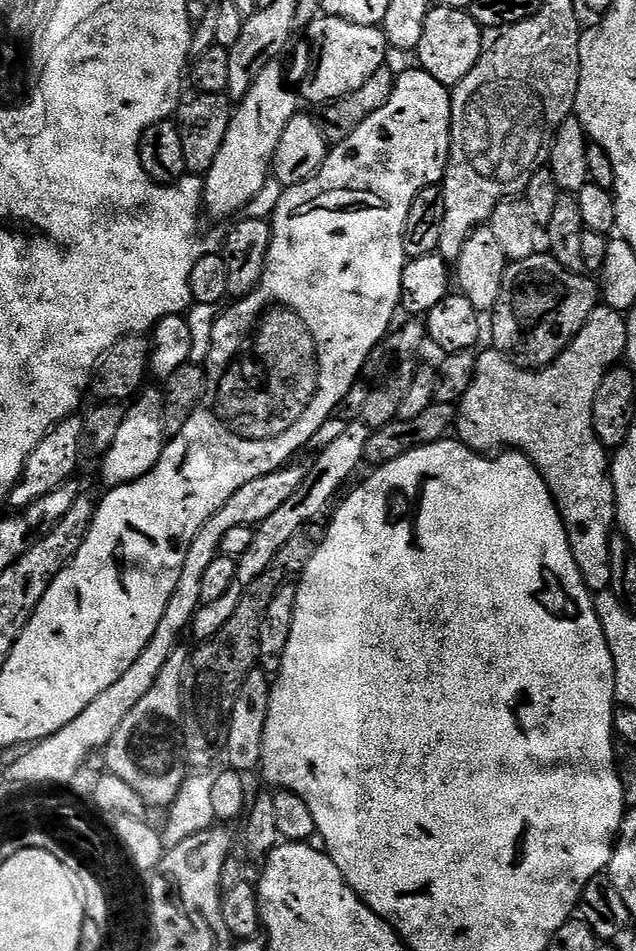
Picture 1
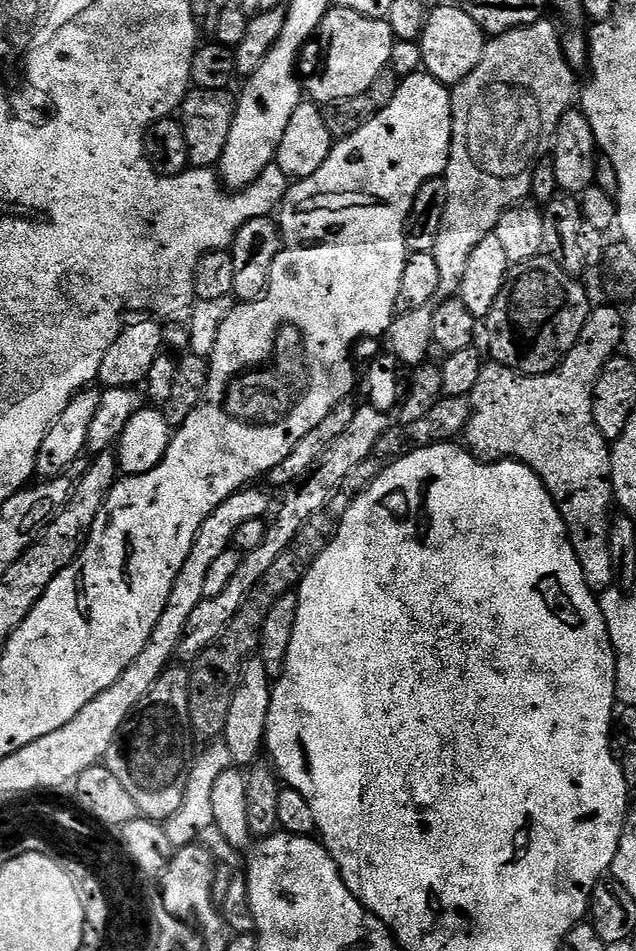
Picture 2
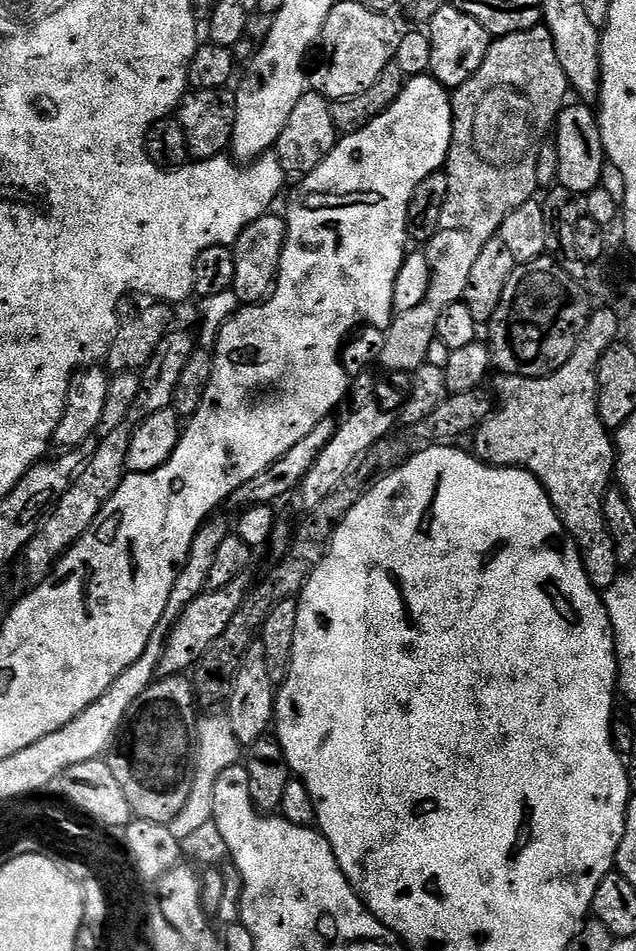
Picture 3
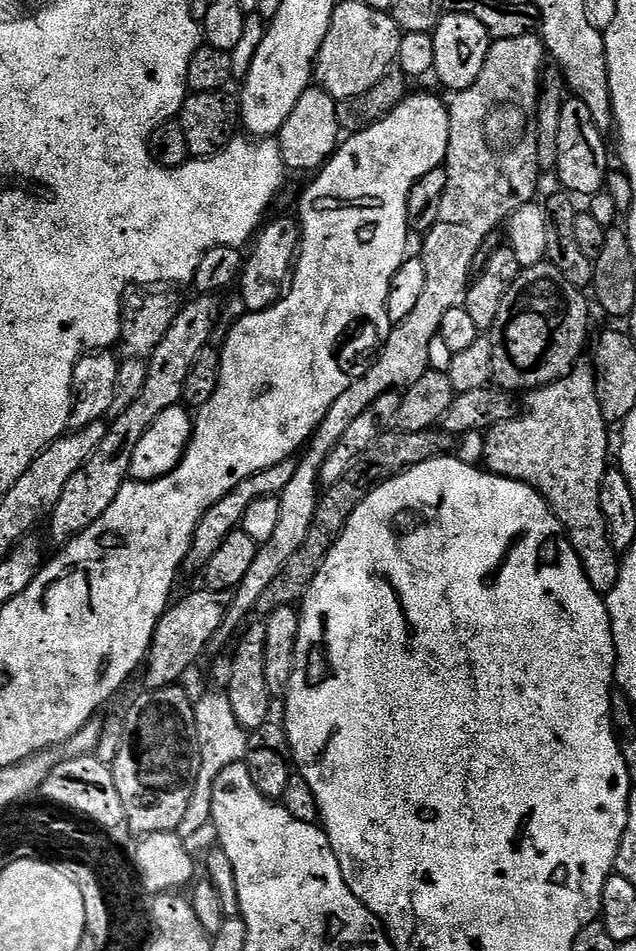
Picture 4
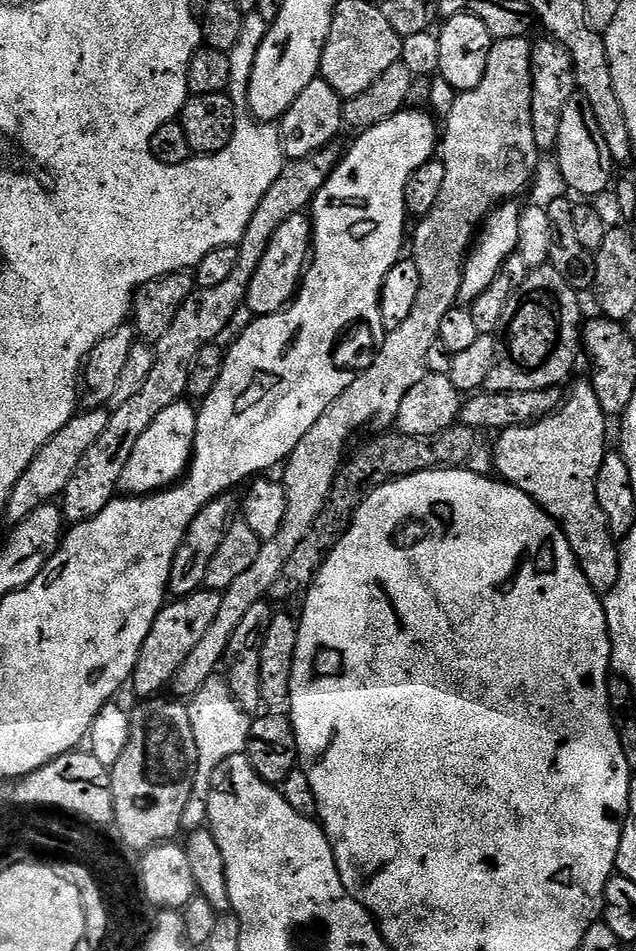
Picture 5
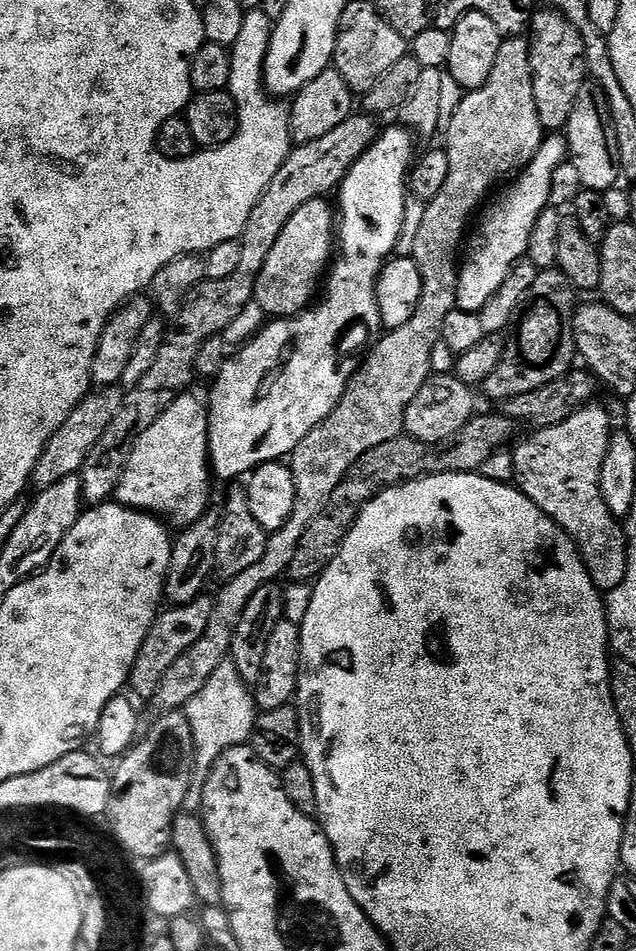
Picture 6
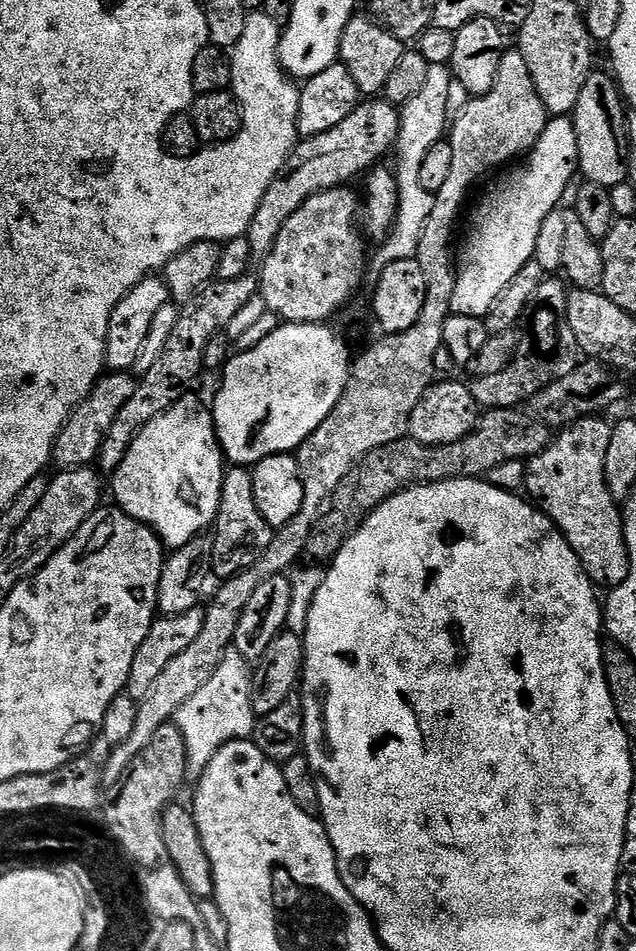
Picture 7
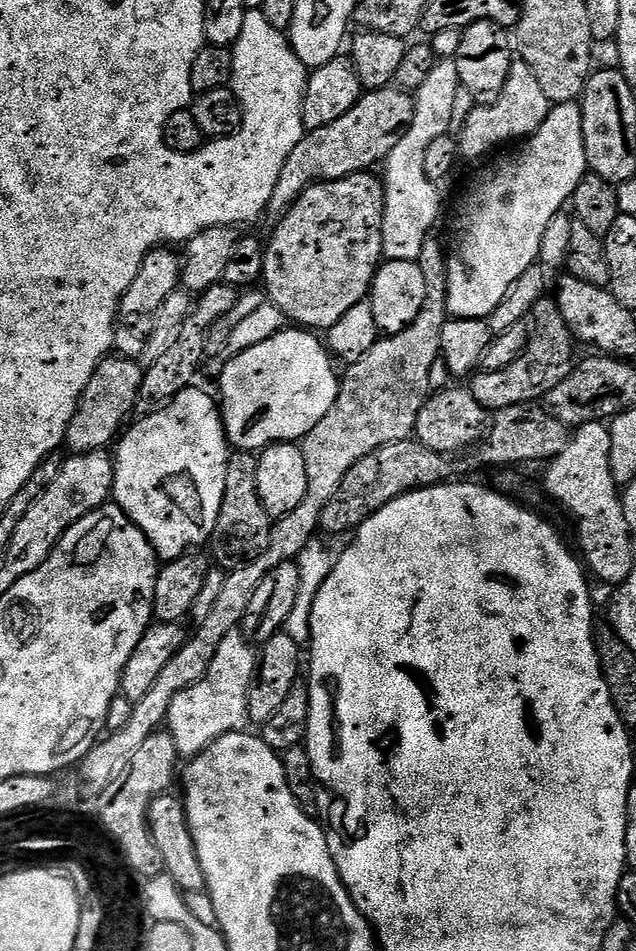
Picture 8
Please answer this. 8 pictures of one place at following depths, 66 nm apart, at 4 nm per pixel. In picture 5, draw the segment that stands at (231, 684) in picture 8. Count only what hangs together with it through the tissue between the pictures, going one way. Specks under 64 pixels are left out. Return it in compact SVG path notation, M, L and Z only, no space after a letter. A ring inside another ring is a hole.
M220 674L208 679L206 686L202 686L202 690L198 690L187 701L187 705L190 710L190 726L194 726L194 742L198 742L198 770L192 783L190 802L186 802L180 823L181 829L189 832L205 827L214 770L218 770L226 758L241 755L247 749L244 747L249 747L253 717L237 702L227 679Z

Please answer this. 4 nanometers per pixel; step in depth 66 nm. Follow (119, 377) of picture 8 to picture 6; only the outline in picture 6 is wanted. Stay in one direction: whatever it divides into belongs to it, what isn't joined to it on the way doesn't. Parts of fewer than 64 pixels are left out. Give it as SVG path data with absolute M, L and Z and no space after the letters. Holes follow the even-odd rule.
M108 386L103 390L93 391L80 401L80 405L66 418L63 426L48 439L44 445L42 454L38 458L36 468L33 469L30 480L33 485L47 486L56 484L62 478L75 476L84 464L84 458L88 451L100 439L100 435L106 430L106 426L114 418L114 414L122 403L122 392L119 387Z

